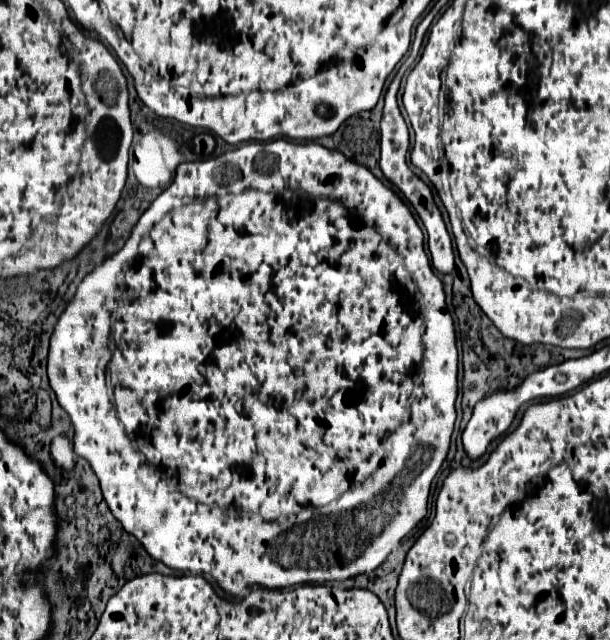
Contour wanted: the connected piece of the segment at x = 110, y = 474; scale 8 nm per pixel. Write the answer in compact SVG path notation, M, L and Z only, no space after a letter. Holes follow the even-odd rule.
M278 138L278 140L270 140L270 142L246 142L246 144L242 144L242 146L238 146L238 148L234 148L234 150L228 150L228 152L224 152L224 154L220 154L220 156L214 156L214 158L208 158L208 160L196 160L196 162L182 162L182 164L180 164L180 166L178 166L178 168L176 168L176 178L174 178L174 182L172 182L172 184L170 184L170 186L168 186L168 188L166 188L166 190L164 190L164 192L162 192L162 194L160 194L160 196L158 196L158 198L156 198L156 200L154 200L154 202L152 202L152 204L150 204L150 206L148 206L148 208L146 208L146 210L144 210L144 214L142 214L142 216L140 216L140 220L138 220L138 224L136 224L136 226L134 226L134 228L132 228L132 234L130 234L130 236L128 236L128 240L126 240L126 244L124 244L124 246L122 246L122 248L120 248L120 250L118 250L118 252L116 252L116 254L112 254L112 256L110 256L110 258L106 258L106 260L104 260L104 262L102 262L102 264L100 264L100 266L96 266L96 268L94 268L94 270L92 270L92 272L90 272L90 274L88 274L88 276L86 276L86 278L84 278L84 280L82 280L82 284L80 284L80 286L78 286L78 290L76 290L76 294L74 294L74 296L72 296L72 300L70 300L70 304L68 304L68 306L66 306L66 310L64 310L64 312L62 312L62 316L60 316L60 320L58 320L58 322L56 322L56 326L54 326L54 332L52 332L52 336L50 336L50 352L48 352L48 378L50 378L50 386L52 386L52 390L54 390L54 394L56 394L56 400L58 400L58 404L60 404L60 406L62 406L62 408L64 408L64 410L66 410L66 412L68 412L68 416L70 416L70 420L72 420L72 424L74 424L74 452L76 452L76 454L78 454L78 456L82 456L82 458L86 458L86 460L88 460L88 462L90 462L90 466L92 466L92 470L94 470L94 474L96 474L96 476L98 476L98 480L100 480L100 488L102 488L102 496L104 496L104 500L106 500L106 504L108 504L108 508L110 508L110 512L112 512L112 514L114 514L114 518L116 518L116 520L120 520L120 524L122 524L122 528L124 528L124 530L126 530L126 532L128 532L128 534L132 534L132 536L136 536L136 540L138 540L138 542L140 542L140 544L142 544L142 546L144 546L144 550L146 550L146 552L148 552L148 554L150 554L150 556L152 556L152 558L154 558L154 560L160 560L160 562L164 562L164 564L166 564L166 566L168 566L168 568L172 568L172 570L182 570L182 572L186 572L186 570L194 570L194 572L206 572L206 574L210 574L210 576L214 576L214 578L216 578L216 582L218 582L218 586L220 586L220 588L222 588L222 590L224 590L224 592L228 592L228 594L232 594L232 596L238 596L238 594L240 594L240 592L242 592L242 590L244 590L244 588L250 588L250 586L262 586L262 588L270 588L270 590L276 590L276 588L290 588L290 586L296 586L296 584L312 584L312 582L342 582L342 580L346 580L346 578L354 578L354 576L358 576L358 574L364 574L364 572L372 572L372 570L376 570L376 568L378 568L378 566L380 566L380 564L382 564L382 562L384 562L384 560L386 560L386 558L388 558L388 554L390 554L390 552L392 552L392 548L394 548L394 546L396 546L396 544L398 544L398 542L400 542L400 540L402 540L402 538L404 538L404 536L406 536L406 534L408 534L408 532L410 532L410 530L412 530L412 528L414 528L414 526L416 526L416 524L418 524L418 522L420 522L420 520L422 520L422 518L424 518L424 516L426 516L426 515L427 515L427 506L428 506L428 494L430 494L430 484L432 484L432 480L434 480L434 476L436 476L436 474L438 474L438 470L440 470L440 466L442 466L442 462L444 462L444 460L446 460L446 454L448 454L448 448L450 448L450 436L452 436L452 430L454 430L454 422L456 422L456 408L454 408L454 404L456 404L456 396L458 396L458 348L456 348L456 332L454 332L454 320L452 320L452 316L451 316L451 315L450 315L450 313L449 313L449 311L448 311L448 310L447 310L447 308L446 308L446 302L444 302L444 300L446 300L446 298L444 298L444 290L442 290L442 282L440 282L440 278L438 278L438 276L436 276L436 274L434 274L434 272L433 272L433 268L432 268L432 266L431 266L431 264L430 264L430 260L429 260L429 258L428 258L428 256L427 256L427 254L426 254L426 252L424 252L424 234L422 234L422 230L420 230L420 226L418 226L418 222L416 222L416 220L414 220L414 216L412 216L412 212L410 212L410 208L408 208L408 206L406 206L406 204L404 204L404 200L402 200L402 198L400 198L400 196L398 196L398 194L394 194L394 192L392 192L392 190L390 190L390 188L388 188L388 186L384 186L384 184L382 184L382 182L380 182L380 180L378 180L378 178L376 178L376 176L374 176L374 174L372 174L372 172L370 172L370 170L368 170L368 168L366 168L366 166L362 166L362 164L356 164L356 162L352 162L352 160L348 160L348 158L346 158L346 156L344 156L344 154L342 154L342 152L338 152L338 150L330 150L330 148L324 148L324 146L322 146L322 144L316 144L316 142L302 142L302 144L300 144L300 142L290 142L290 140L284 140L284 138ZM408 308L416 308L416 314L408 314ZM106 370L108 370L108 372L110 372L110 388L112 388L112 396L110 396L110 392L108 392L108 390L106 390ZM388 492L394 492L394 498L396 498L396 506L392 506L392 508L380 508L380 506L386 506L386 502L384 502L384 498L378 498L378 496L380 496L380 494L384 494L384 496L388 496Z

